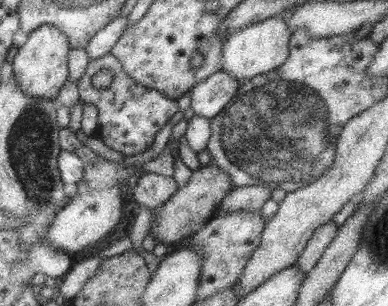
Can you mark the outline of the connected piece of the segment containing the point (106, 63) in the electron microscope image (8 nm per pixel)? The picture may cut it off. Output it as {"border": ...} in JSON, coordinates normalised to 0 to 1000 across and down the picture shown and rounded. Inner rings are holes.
{"border":[[[286,170],[258,190],[229,193],[219,239],[198,261],[196,281],[204,327],[237,340],[250,359],[247,412],[235,444],[253,451],[281,487],[307,497],[322,516],[371,497],[397,464],[402,431],[461,359],[451,324],[366,281],[330,252],[314,229],[312,203],[304,203]],[[263,222],[278,222],[289,235],[289,275],[273,294],[242,294],[232,281],[232,248]]]}

